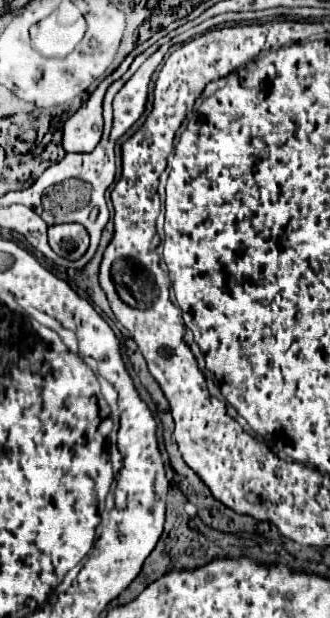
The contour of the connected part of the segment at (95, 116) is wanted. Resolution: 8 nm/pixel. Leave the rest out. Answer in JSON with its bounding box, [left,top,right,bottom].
[63,54,133,152]

